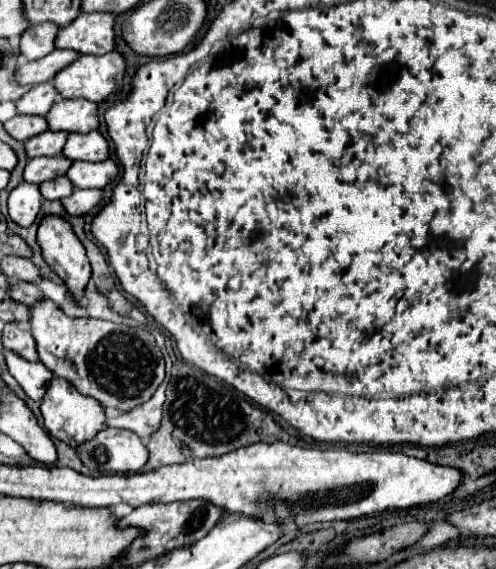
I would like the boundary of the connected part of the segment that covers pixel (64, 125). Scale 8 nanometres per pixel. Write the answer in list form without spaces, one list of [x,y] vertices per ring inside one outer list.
[[[59,99],[47,113],[49,129],[87,133],[99,127],[99,105],[87,99]]]

